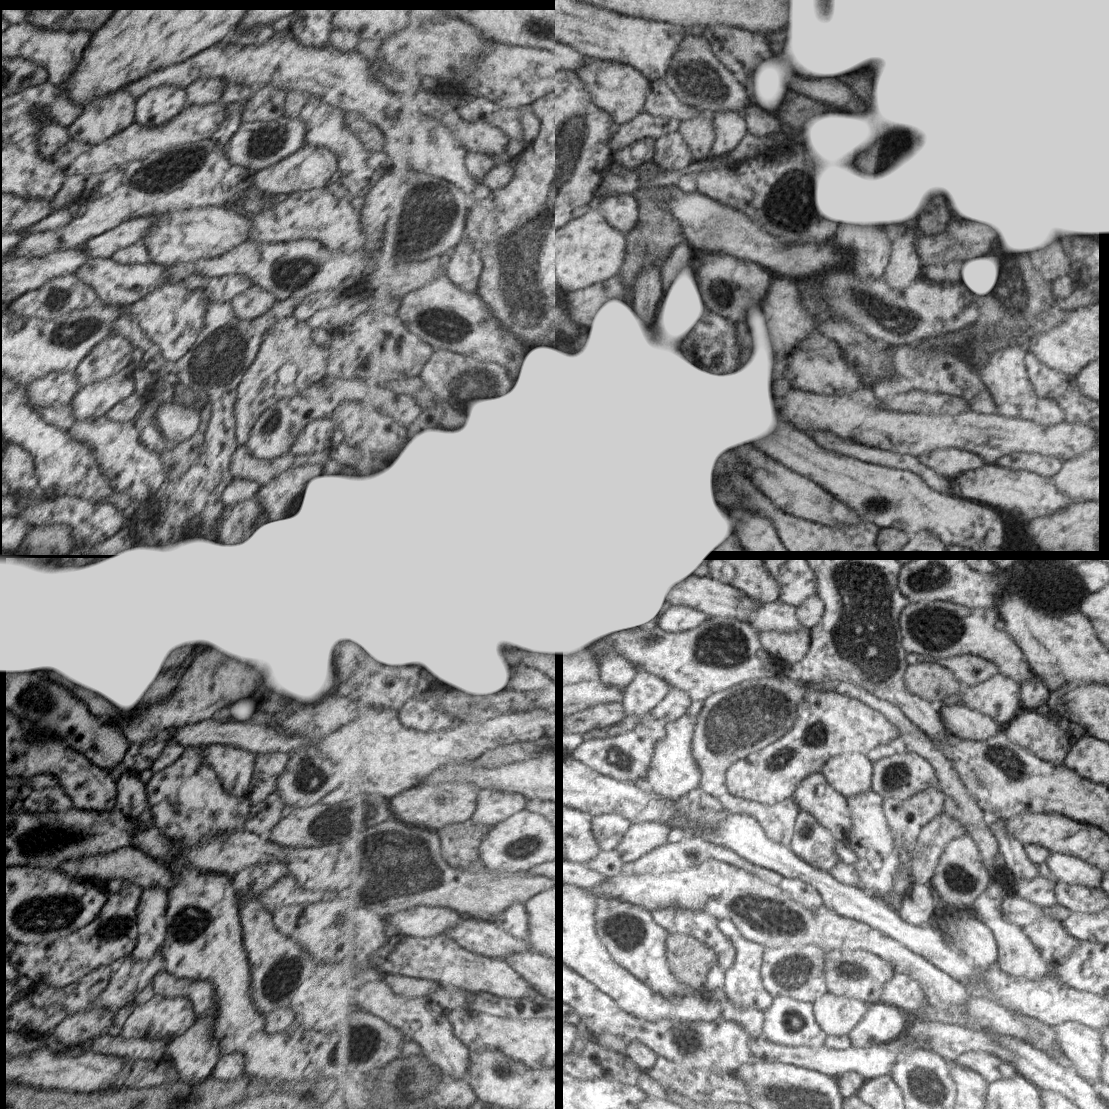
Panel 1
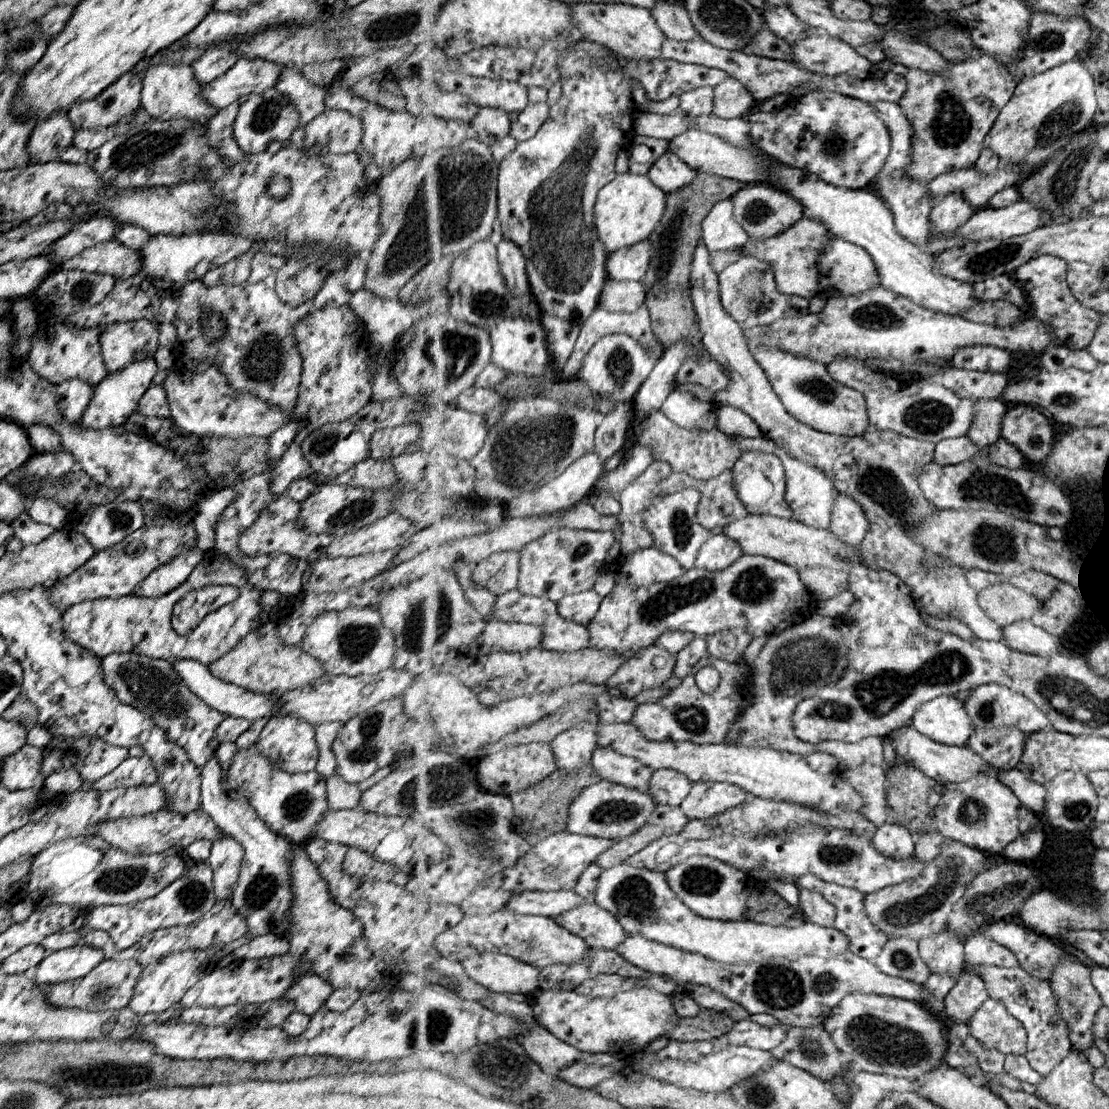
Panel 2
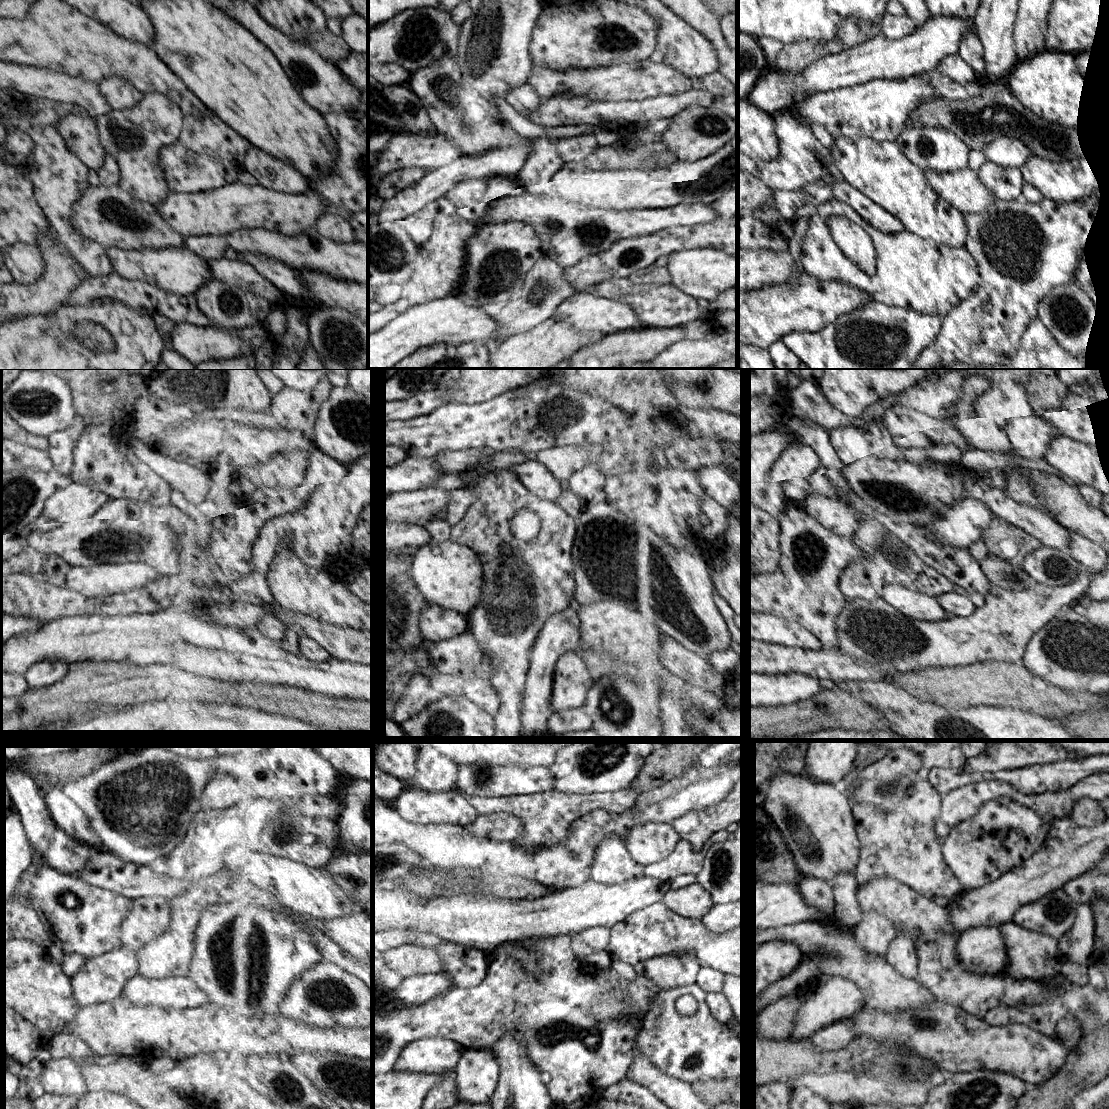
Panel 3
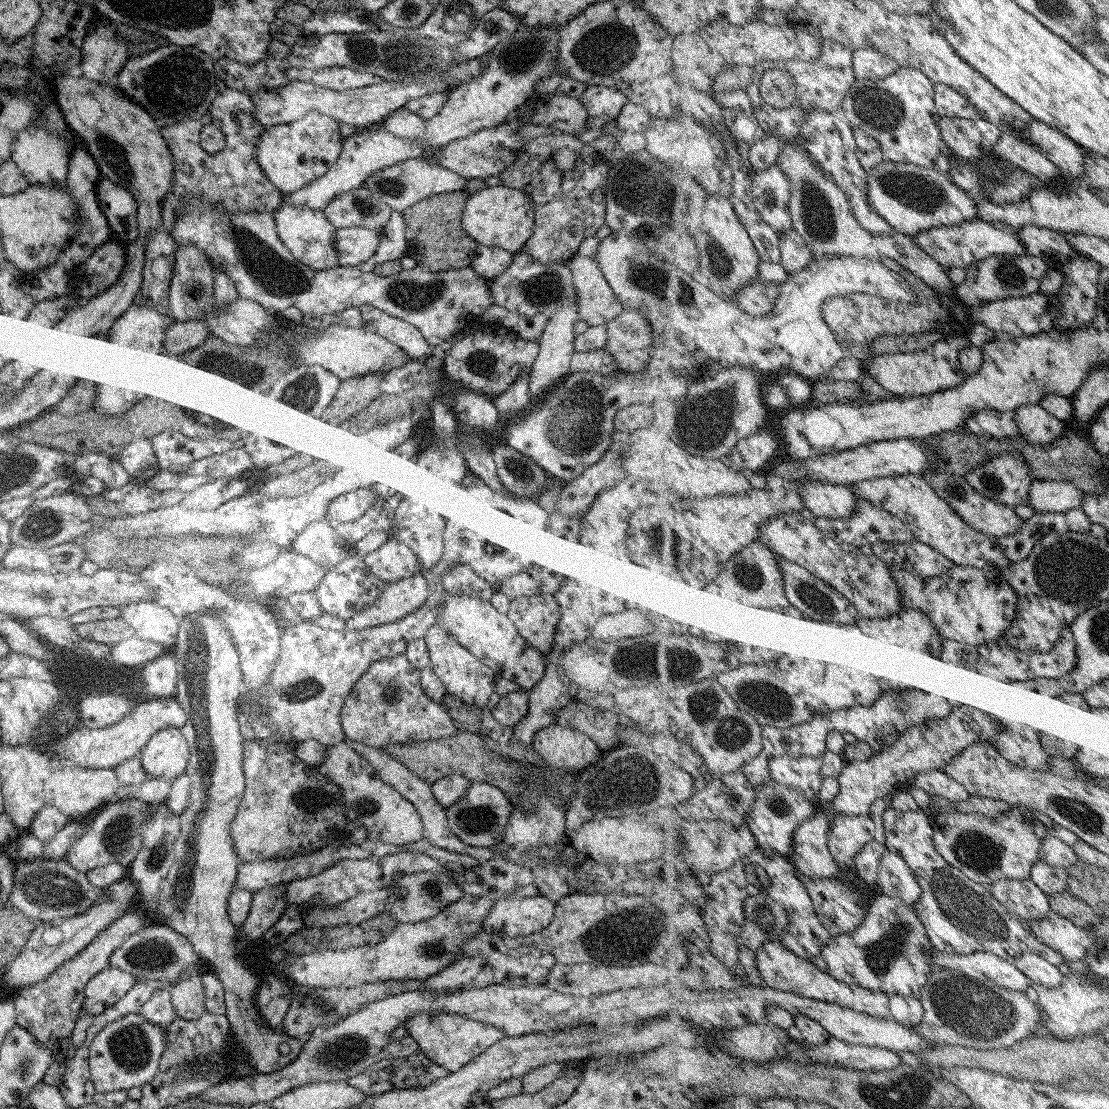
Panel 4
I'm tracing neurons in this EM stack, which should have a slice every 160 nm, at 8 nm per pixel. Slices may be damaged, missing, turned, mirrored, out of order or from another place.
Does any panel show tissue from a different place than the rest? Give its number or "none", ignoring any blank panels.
none

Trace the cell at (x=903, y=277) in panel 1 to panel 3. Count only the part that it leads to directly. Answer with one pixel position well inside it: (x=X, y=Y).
(x=873, y=933)

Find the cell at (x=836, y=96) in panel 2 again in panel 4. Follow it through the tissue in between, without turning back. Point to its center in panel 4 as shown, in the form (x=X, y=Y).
(x=289, y=155)

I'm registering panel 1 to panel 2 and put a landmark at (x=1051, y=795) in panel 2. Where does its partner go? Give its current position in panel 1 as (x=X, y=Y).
(x=946, y=867)

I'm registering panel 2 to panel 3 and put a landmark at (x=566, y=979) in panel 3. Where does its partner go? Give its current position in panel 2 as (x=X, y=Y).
(x=847, y=630)

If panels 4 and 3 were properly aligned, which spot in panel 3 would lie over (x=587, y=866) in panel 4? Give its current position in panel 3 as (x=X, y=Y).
(x=136, y=459)

